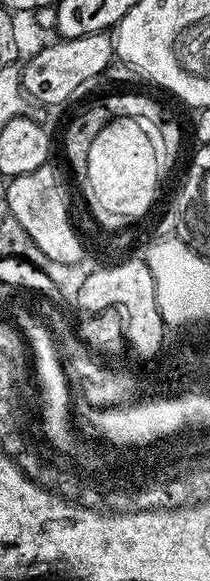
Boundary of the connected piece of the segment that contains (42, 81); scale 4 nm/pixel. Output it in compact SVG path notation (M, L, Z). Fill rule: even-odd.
M92 32L74 40L64 38L41 48L21 71L21 86L26 97L41 104L61 104L72 92L77 92L88 80L93 80L109 63L114 63L112 39L105 32Z

